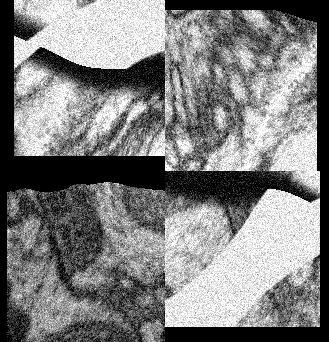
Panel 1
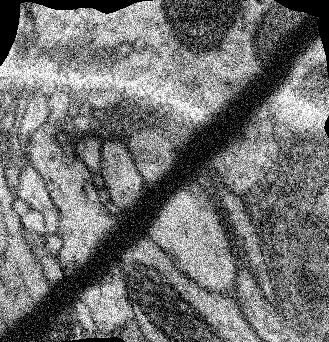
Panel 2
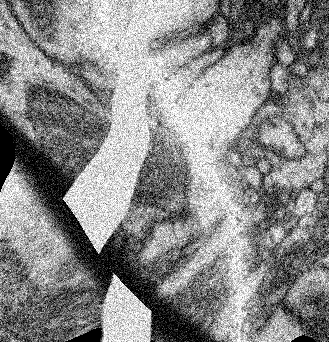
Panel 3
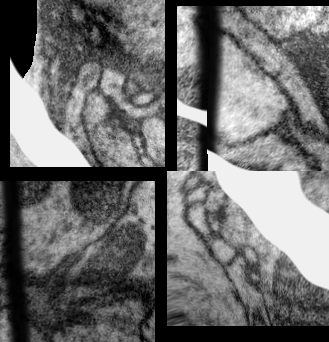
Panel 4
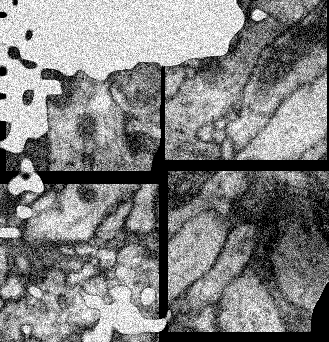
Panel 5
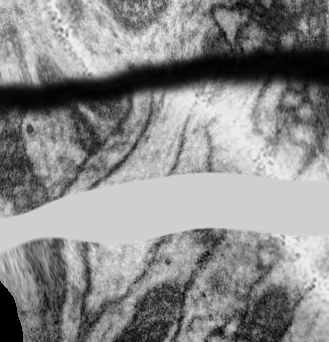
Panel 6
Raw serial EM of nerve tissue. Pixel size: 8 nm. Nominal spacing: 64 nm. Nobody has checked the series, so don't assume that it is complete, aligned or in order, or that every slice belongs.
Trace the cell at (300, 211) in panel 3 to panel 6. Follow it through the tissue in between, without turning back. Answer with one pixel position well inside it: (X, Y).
(274, 93)

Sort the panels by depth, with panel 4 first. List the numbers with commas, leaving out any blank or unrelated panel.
4, 2, 6, 5, 1, 3

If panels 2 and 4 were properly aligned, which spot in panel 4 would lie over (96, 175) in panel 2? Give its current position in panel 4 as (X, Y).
(138, 141)

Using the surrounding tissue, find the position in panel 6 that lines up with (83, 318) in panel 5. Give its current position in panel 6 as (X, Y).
(156, 15)

